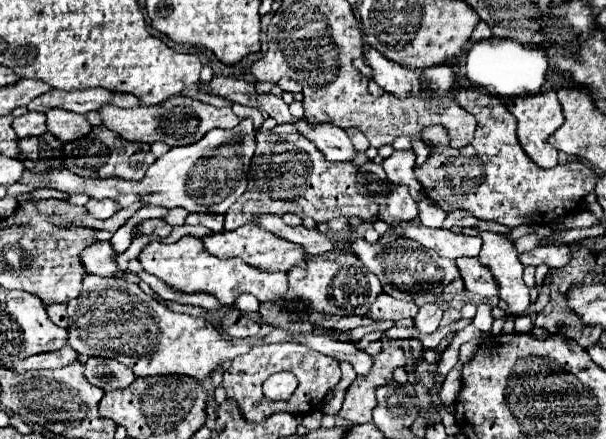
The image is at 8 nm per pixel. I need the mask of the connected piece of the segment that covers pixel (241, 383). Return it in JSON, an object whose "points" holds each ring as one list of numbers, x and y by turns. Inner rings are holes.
{"points":[[295,342,287,344,265,344,265,346,255,346,249,354,243,354,233,360,231,368,225,370,223,374,223,386,227,390,227,398,233,398,239,402,241,412,247,420,251,422,261,422,263,418,275,414,275,412,291,412,291,414,307,414,313,408,319,408,323,398,327,396,329,390,333,390,339,382,339,362,331,356,313,352,311,348,303,348],[275,372,293,372,299,380,297,390,293,396,285,402,271,402,263,396,261,384,265,378,269,378]]}

